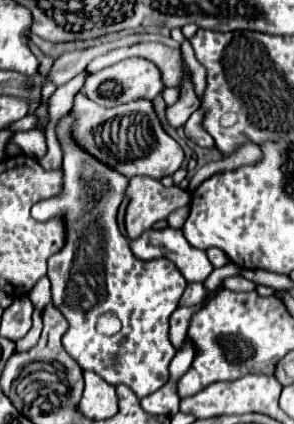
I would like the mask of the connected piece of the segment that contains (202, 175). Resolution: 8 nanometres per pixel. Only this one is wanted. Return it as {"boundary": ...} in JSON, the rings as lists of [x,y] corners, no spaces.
{"boundary":[[[246,143],[242,145],[242,149],[238,149],[238,153],[232,153],[230,157],[226,159],[220,159],[220,161],[212,161],[208,165],[204,165],[202,169],[196,171],[196,175],[190,179],[190,187],[188,191],[196,191],[206,179],[210,179],[210,175],[216,175],[216,173],[222,173],[222,171],[234,171],[238,167],[244,167],[244,165],[254,165],[262,159],[262,149],[260,145],[256,143]]]}

